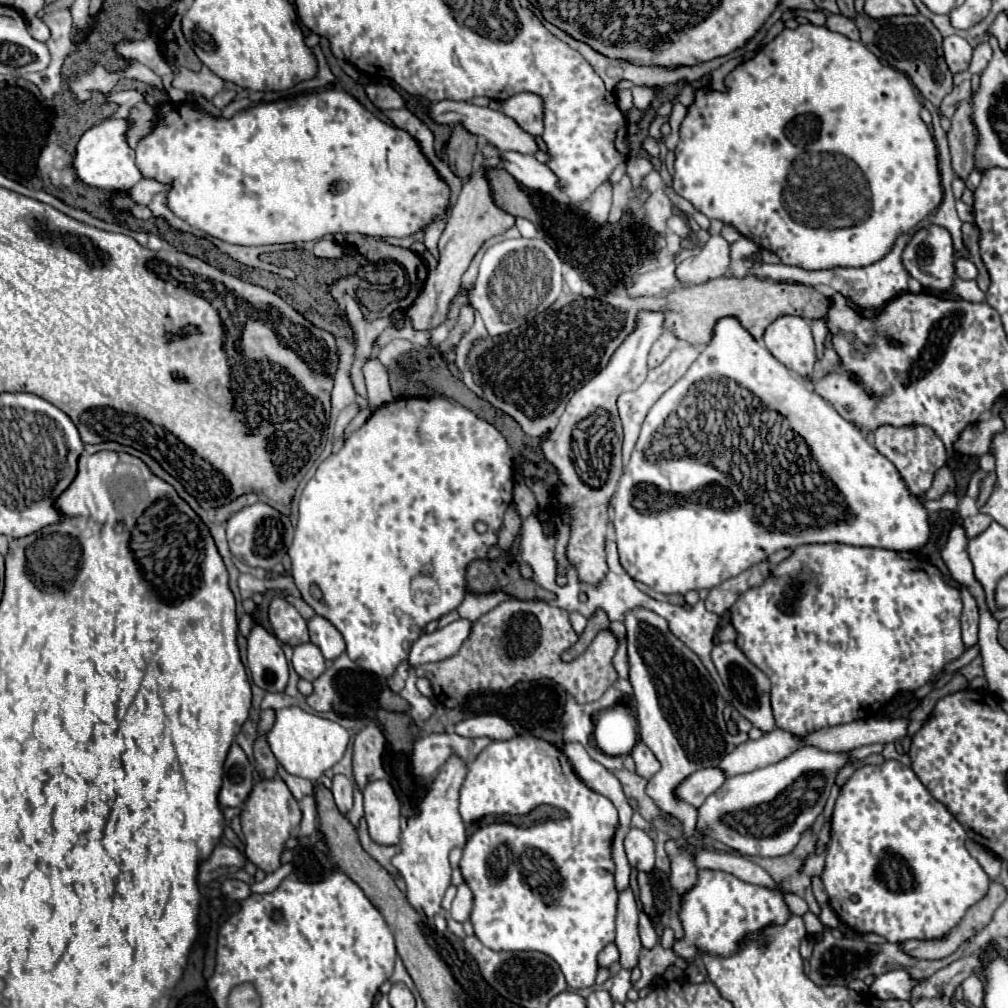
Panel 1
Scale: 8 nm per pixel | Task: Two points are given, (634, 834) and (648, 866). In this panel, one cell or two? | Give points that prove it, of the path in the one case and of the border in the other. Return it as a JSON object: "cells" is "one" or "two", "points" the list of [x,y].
{"cells":"one","points":[[646,850]]}

